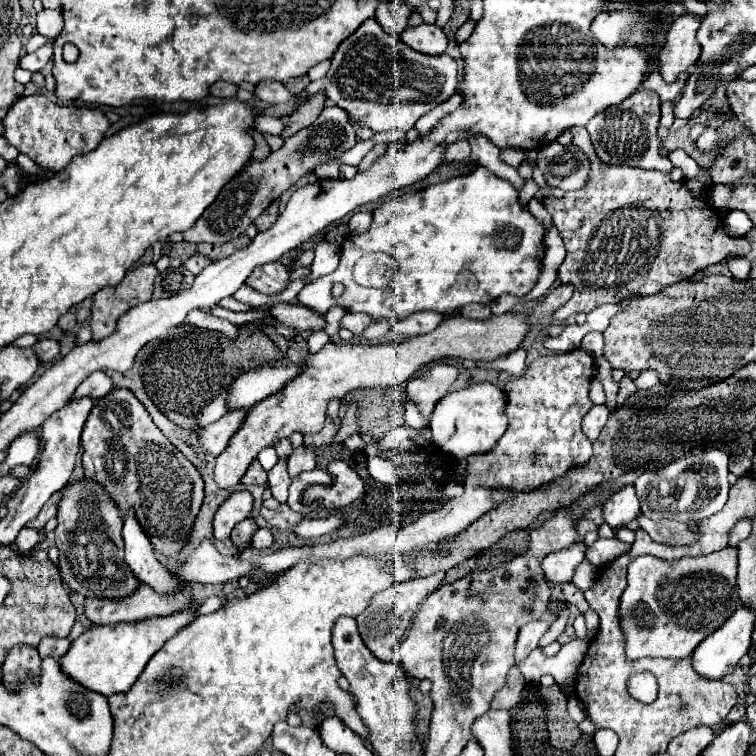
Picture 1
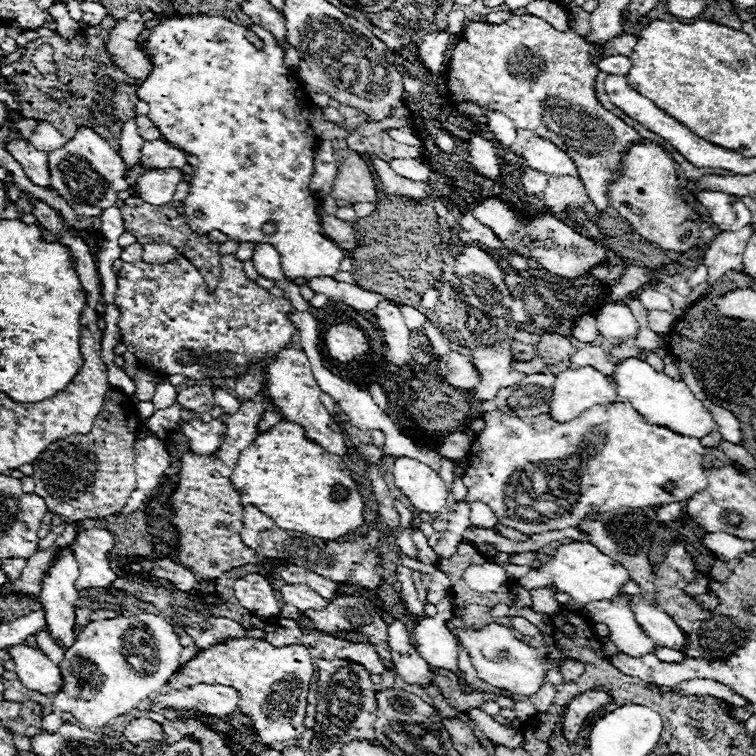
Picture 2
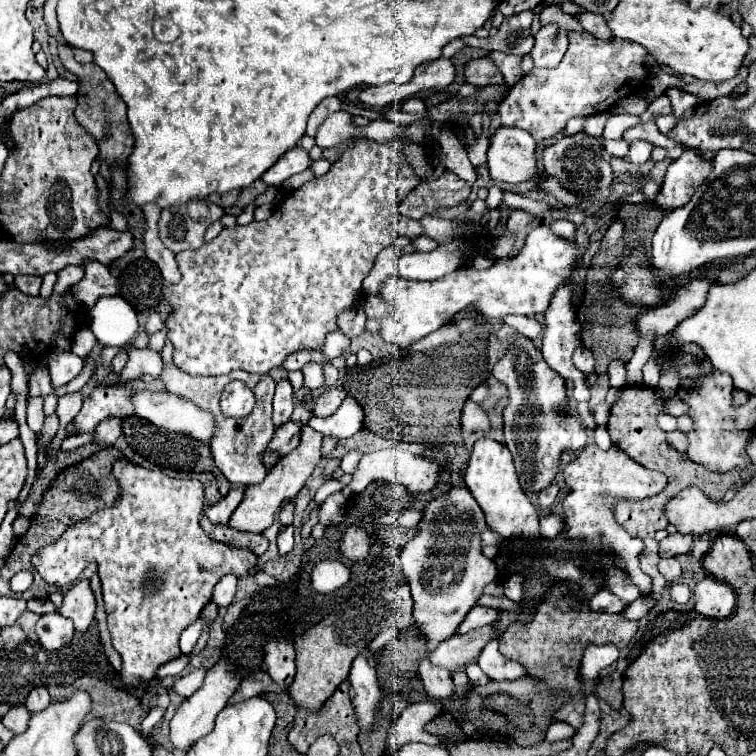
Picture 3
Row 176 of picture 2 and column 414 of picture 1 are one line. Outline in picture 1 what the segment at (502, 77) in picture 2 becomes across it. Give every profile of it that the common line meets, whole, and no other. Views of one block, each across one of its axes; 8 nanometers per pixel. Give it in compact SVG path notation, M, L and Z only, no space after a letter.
M432 574L428 578L416 578L400 584L392 584L390 588L378 592L372 600L370 606L356 618L358 622L358 632L366 644L366 648L382 662L392 662L394 660L394 646L404 638L414 614L418 612L420 604L424 598L434 592L442 584L444 574Z

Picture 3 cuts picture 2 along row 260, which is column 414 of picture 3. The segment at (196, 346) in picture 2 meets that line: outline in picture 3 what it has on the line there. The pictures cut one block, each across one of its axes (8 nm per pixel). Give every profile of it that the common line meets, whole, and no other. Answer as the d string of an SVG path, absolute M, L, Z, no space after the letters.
M398 132L394 136L394 140L378 144L378 142L370 142L370 140L360 140L352 146L348 146L340 158L330 166L330 170L324 176L314 178L312 182L306 182L304 186L300 186L298 190L294 190L278 208L276 212L272 212L272 216L264 222L250 222L248 226L234 226L234 228L224 228L216 240L202 244L198 250L192 252L180 252L176 254L176 262L180 268L180 282L172 284L172 286L162 286L162 294L166 298L166 302L170 304L170 310L164 318L164 326L166 326L166 338L172 342L174 346L174 364L182 370L188 372L190 376L220 376L220 374L228 374L232 370L244 370L244 372L254 372L254 374L268 374L272 368L282 366L284 358L296 350L316 350L324 346L324 338L328 332L338 330L338 314L350 306L354 306L360 296L362 296L362 280L368 276L368 272L374 266L374 260L378 256L378 252L386 246L392 244L392 238L396 236L406 236L410 240L416 240L422 234L386 234L386 224L388 230L392 230L392 226L396 224L396 214L398 214L398 206L400 202L408 196L408 192L412 192L418 184L420 184L420 176L416 176L416 172L412 170L412 166L408 164L402 146L404 144L412 144L414 140L406 134L406 132Z

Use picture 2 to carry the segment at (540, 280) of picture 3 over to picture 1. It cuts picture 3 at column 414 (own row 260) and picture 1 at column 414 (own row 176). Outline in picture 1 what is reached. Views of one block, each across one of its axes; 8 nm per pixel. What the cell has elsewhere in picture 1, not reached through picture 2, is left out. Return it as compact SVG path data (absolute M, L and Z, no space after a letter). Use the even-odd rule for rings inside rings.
M478 166L468 176L452 178L448 182L386 200L380 208L374 210L374 220L366 234L352 234L346 238L346 242L342 244L340 266L332 274L306 284L298 294L298 302L318 314L326 314L330 306L338 304L346 312L364 312L372 320L402 320L418 310L448 314L472 302L488 304L502 294L526 296L538 282L540 262L536 260L536 250L542 240L544 230L528 212L528 208L520 206L516 188L510 182L494 176L484 166ZM364 252L384 252L398 262L398 272L392 276L388 286L364 288L354 282L354 260L358 260ZM336 282L344 286L344 292L338 298L332 296L332 286Z

